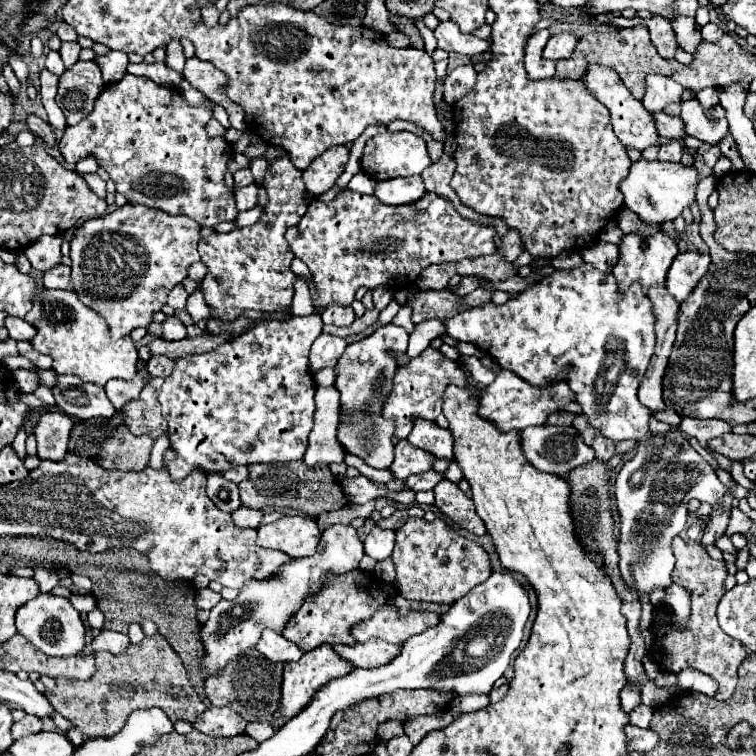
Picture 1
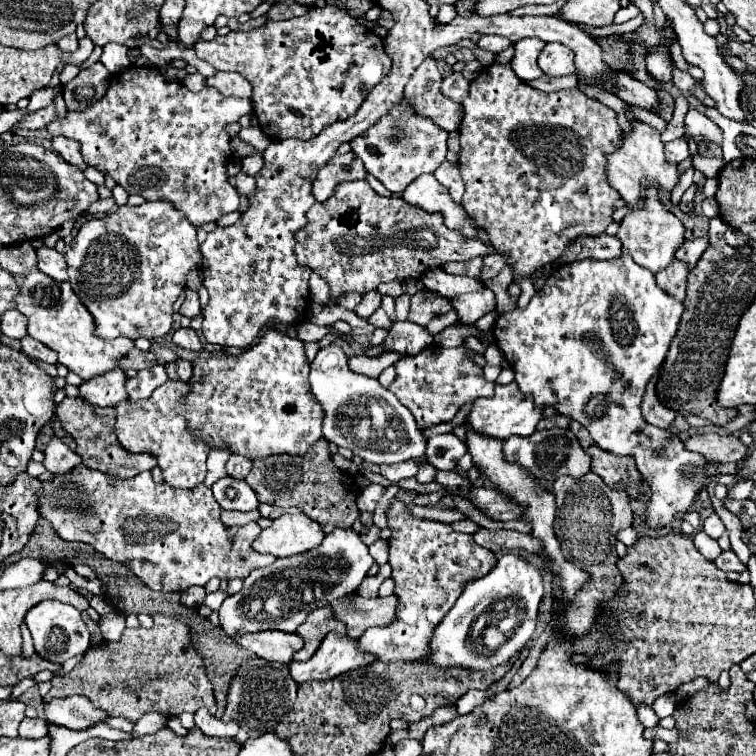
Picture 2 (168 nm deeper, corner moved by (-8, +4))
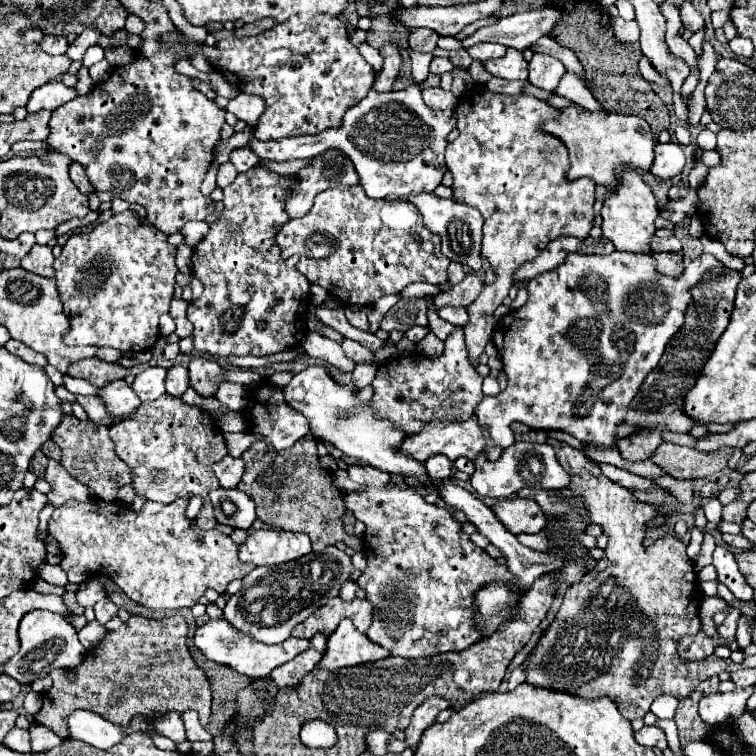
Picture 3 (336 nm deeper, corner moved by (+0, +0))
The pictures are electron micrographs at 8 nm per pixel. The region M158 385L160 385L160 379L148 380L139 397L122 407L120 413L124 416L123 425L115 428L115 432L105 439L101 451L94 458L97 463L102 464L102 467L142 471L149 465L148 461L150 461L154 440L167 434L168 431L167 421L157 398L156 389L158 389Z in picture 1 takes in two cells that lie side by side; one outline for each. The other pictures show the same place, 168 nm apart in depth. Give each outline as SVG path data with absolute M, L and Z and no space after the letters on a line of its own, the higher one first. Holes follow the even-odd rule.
M160 379L148 380L139 397L120 410L124 416L123 425L127 426L133 435L146 433L156 440L157 437L167 434L167 421L156 393L158 385L160 385Z
M121 425L105 439L94 459L104 468L142 471L149 465L154 440L146 433L133 435L127 426Z

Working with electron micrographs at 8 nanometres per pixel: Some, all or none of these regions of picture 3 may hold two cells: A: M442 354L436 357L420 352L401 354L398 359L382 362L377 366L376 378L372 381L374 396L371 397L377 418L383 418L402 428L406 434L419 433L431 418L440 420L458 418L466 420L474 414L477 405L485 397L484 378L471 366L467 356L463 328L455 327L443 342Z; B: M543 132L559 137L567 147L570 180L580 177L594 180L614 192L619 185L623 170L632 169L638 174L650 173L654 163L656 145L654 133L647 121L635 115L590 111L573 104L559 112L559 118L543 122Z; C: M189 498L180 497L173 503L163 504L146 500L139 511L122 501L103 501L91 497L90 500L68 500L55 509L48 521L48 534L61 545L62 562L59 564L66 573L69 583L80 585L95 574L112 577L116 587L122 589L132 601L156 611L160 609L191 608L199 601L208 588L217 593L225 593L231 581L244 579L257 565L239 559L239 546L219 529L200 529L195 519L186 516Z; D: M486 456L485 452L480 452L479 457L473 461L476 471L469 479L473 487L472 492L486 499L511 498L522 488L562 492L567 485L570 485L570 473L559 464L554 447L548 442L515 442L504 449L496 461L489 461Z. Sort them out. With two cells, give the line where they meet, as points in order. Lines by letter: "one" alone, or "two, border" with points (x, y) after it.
A: one
B: one
C: one
D: one

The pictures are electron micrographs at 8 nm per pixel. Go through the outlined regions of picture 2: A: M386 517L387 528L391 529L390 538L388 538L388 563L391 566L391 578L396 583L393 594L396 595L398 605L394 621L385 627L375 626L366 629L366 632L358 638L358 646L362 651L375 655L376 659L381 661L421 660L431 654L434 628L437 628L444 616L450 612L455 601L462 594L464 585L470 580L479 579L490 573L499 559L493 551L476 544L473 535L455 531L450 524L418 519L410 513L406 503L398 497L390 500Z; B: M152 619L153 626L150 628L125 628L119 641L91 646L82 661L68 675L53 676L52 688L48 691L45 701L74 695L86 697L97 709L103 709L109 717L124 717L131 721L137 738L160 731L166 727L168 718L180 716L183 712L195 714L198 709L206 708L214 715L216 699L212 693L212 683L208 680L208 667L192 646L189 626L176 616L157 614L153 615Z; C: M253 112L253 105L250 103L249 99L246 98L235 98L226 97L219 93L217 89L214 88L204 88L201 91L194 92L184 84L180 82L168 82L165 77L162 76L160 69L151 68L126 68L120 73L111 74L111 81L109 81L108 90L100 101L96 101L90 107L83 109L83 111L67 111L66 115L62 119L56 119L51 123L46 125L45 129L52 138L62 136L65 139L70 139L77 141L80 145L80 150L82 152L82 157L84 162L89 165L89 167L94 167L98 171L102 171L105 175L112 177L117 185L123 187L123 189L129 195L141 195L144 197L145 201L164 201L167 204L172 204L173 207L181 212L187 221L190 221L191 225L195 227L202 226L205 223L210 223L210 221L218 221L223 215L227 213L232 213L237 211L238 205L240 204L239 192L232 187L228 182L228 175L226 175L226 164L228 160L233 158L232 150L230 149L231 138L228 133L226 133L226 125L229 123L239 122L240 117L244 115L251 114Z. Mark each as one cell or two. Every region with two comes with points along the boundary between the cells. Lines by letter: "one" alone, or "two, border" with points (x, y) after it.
A: one
B: two, border (167, 718), (163, 714), (150, 711), (145, 713), (134, 724)
C: one

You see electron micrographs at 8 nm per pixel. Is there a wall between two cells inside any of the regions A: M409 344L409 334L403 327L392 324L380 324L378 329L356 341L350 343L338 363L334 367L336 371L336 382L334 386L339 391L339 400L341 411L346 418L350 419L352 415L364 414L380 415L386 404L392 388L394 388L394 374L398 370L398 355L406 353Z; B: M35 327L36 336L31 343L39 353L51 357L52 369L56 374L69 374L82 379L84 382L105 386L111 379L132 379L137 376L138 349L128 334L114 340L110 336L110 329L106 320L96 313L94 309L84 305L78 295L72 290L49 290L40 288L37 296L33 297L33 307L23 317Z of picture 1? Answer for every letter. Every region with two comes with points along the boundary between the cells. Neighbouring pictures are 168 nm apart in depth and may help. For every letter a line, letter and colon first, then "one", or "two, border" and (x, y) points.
A: one
B: one

